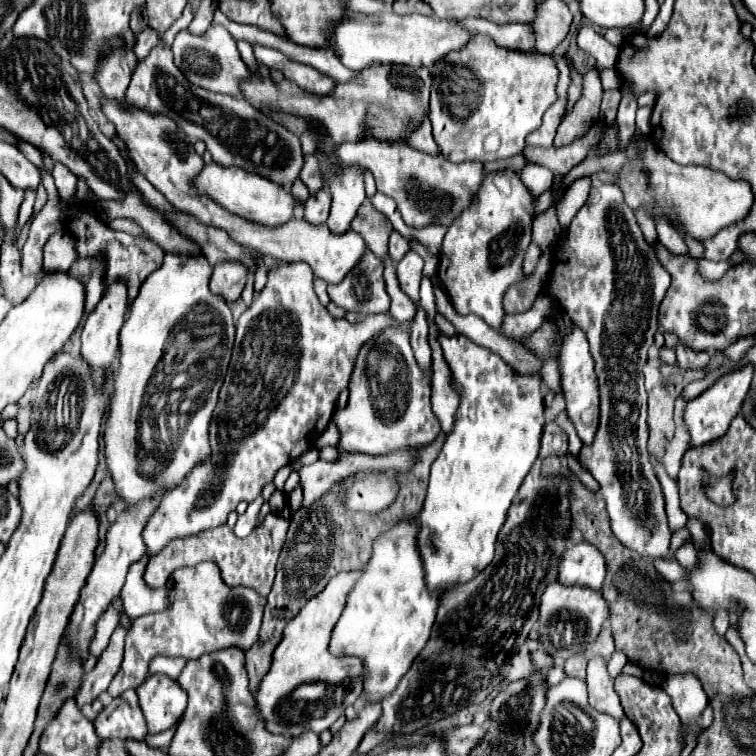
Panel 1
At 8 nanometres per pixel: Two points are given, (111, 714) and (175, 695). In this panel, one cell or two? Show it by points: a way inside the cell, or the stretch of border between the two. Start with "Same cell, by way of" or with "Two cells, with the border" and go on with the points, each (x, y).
Two cells, with the border (136, 690), (136, 693), (139, 697), (140, 709), (143, 711), (144, 719), (149, 733)

